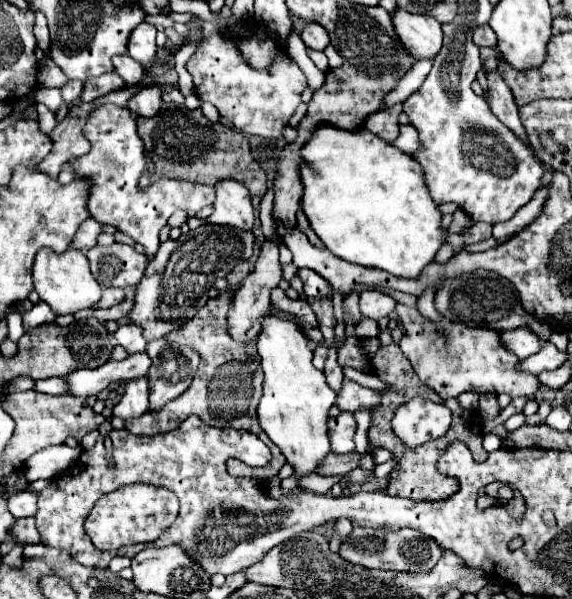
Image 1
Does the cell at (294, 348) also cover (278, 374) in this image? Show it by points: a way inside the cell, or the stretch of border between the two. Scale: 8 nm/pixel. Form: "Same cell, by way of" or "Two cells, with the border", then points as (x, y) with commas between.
Same cell, by way of (284, 358)

